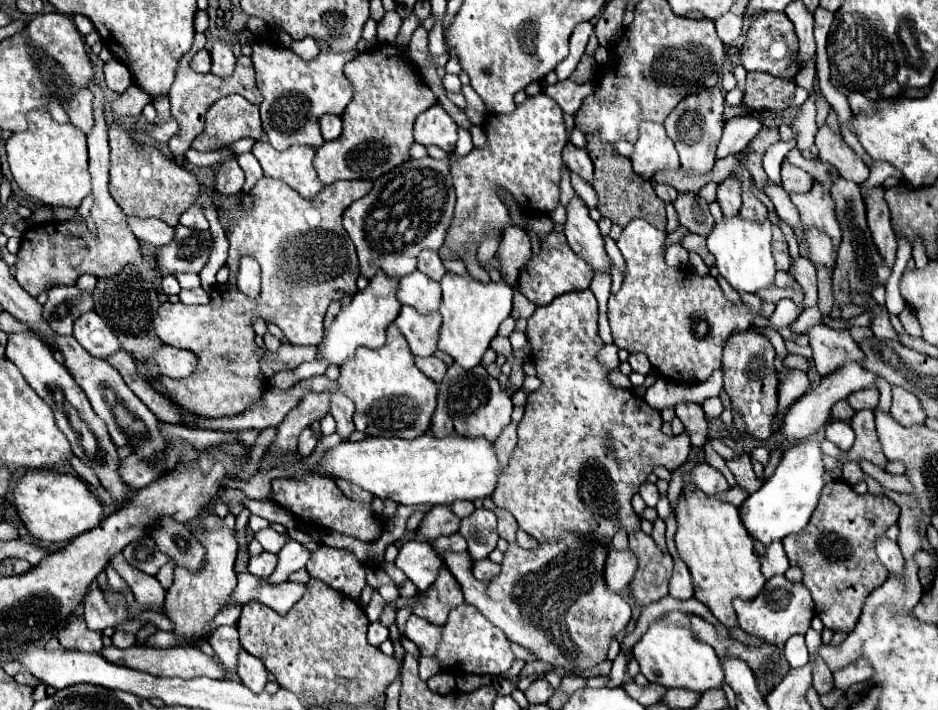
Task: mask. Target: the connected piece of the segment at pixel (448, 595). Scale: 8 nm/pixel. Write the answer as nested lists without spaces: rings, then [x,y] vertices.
[[[443,565],[437,575],[437,581],[427,591],[417,597],[399,596],[393,603],[397,608],[411,607],[417,617],[423,617],[437,625],[445,625],[449,611],[463,603],[463,593],[461,585],[457,585],[457,579]]]

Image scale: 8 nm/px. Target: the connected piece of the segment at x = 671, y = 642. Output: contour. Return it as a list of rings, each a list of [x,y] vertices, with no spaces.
[[[671,611],[665,613],[661,619],[657,619],[641,637],[641,641],[633,647],[633,657],[639,663],[641,673],[651,683],[663,685],[667,689],[689,689],[689,691],[705,693],[709,689],[721,689],[725,681],[721,661],[715,655],[713,647],[691,637],[689,617],[687,613],[681,611]]]

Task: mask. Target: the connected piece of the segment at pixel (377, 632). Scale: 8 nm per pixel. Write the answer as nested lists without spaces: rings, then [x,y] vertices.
[[[375,621],[375,623],[371,623],[371,625],[369,625],[367,639],[369,639],[369,643],[371,643],[371,645],[379,647],[387,637],[389,637],[389,629],[387,629],[385,625],[381,625],[379,621]]]

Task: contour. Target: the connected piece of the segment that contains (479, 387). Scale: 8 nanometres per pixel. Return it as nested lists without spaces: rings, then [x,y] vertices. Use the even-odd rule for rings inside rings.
[[[453,363],[443,381],[439,383],[439,399],[437,409],[431,417],[429,431],[433,437],[445,435],[461,435],[461,437],[485,437],[489,443],[495,443],[499,433],[509,425],[513,403],[511,395],[503,391],[497,379],[489,377],[485,367],[477,365],[473,369],[463,369],[461,365]]]

